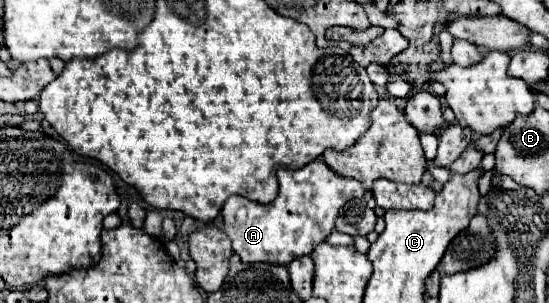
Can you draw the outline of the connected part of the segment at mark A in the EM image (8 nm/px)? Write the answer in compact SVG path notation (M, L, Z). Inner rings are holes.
M314 160L300 170L280 168L278 182L280 192L272 204L262 206L242 196L232 196L222 210L224 232L232 240L232 248L240 260L244 260L244 264L268 262L288 266L292 260L312 254L314 246L326 240L326 236L332 232L340 208L352 198L366 196L360 182L338 176L320 160Z

